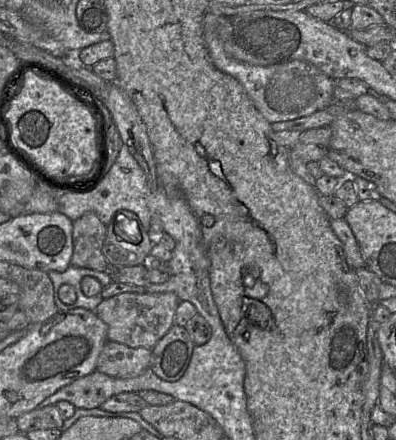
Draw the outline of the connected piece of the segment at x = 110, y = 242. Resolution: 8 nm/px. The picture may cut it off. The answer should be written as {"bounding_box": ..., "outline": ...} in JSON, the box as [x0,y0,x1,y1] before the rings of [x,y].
{"bounding_box":[102,219,153,268],"outline":[[[114,219],[106,226],[106,238],[102,246],[102,252],[111,268],[130,267],[136,265],[147,265],[151,258],[153,243],[147,230],[142,224],[138,224],[142,234],[142,241],[139,244],[131,244],[123,238],[118,237],[115,229],[117,223]]]}

